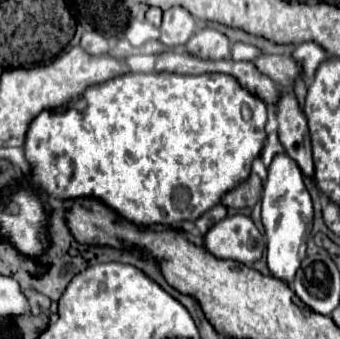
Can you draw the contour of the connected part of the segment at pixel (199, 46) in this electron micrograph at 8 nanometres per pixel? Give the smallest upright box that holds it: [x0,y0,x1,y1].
[185,28,231,60]

